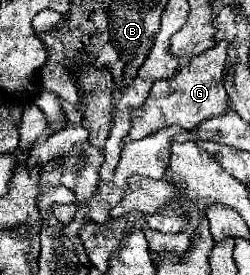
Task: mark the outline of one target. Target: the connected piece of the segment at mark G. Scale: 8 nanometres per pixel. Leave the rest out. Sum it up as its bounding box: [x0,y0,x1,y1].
[125,42,229,140]

